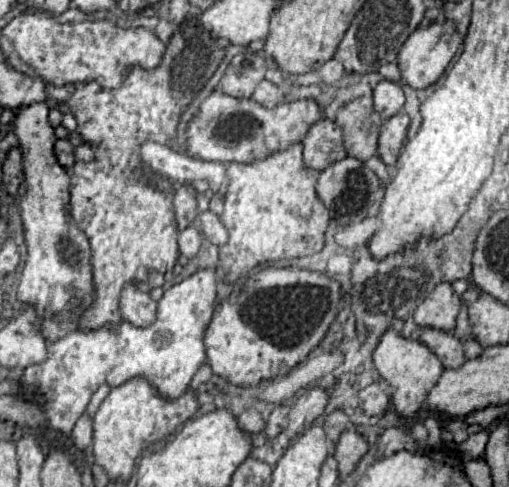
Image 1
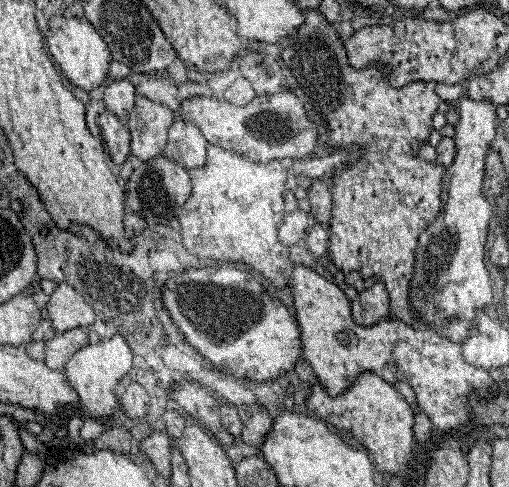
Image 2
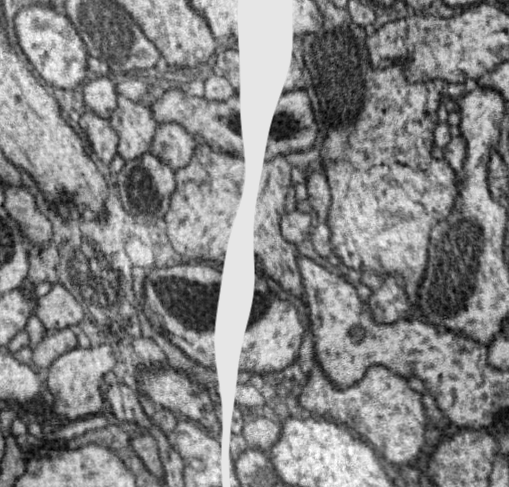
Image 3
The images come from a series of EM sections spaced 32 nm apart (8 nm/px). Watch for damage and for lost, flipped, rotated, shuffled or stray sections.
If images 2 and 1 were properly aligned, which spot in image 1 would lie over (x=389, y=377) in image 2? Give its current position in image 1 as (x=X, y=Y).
(x=119, y=377)

